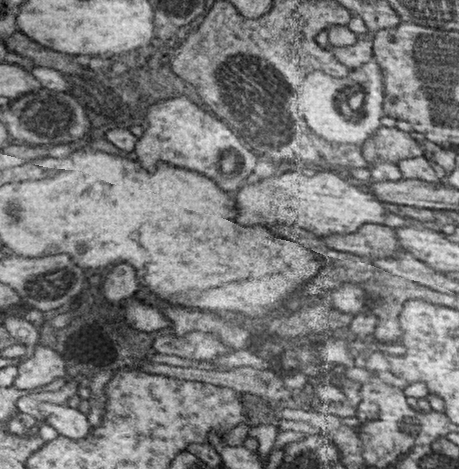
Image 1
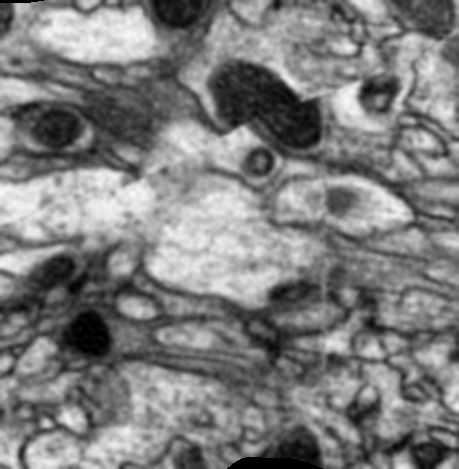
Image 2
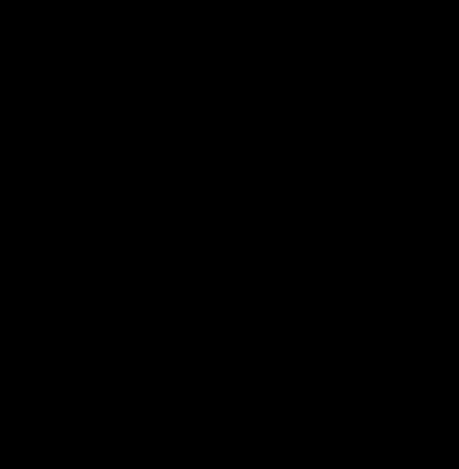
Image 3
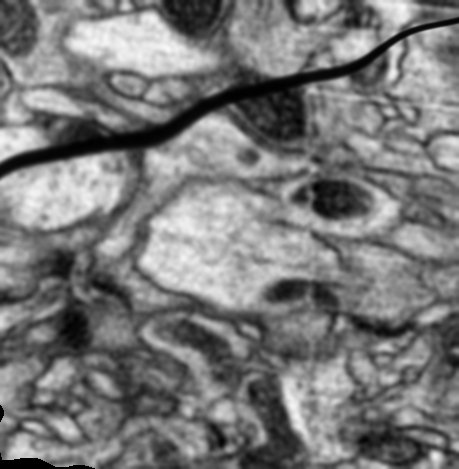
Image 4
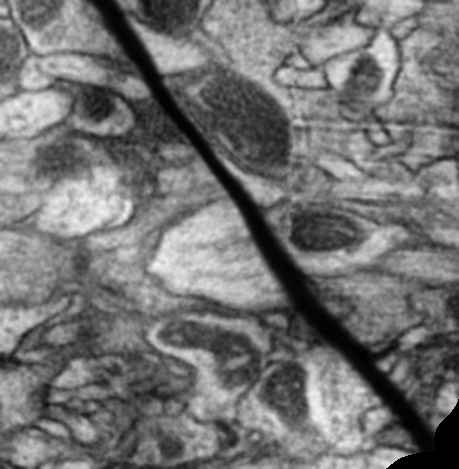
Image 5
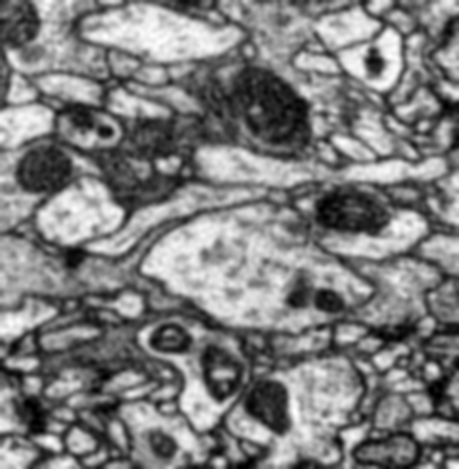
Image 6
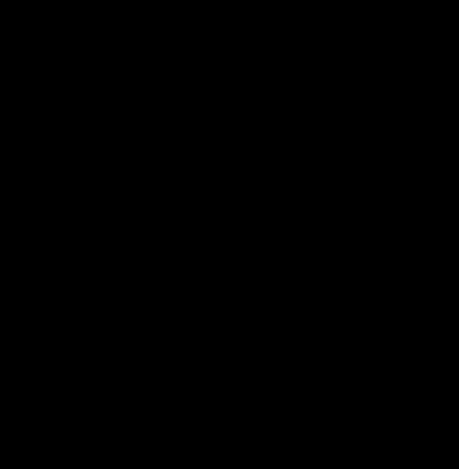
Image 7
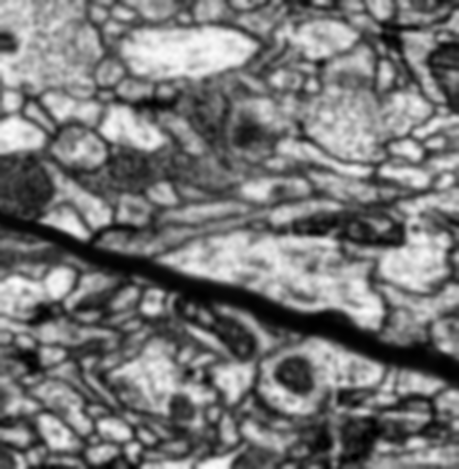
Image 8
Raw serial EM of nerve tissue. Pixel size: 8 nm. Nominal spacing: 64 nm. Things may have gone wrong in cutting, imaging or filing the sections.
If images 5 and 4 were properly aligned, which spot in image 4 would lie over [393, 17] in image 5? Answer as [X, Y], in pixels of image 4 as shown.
[403, 19]

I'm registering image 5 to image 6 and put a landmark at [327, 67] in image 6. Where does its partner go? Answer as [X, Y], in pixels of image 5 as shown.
[310, 81]

